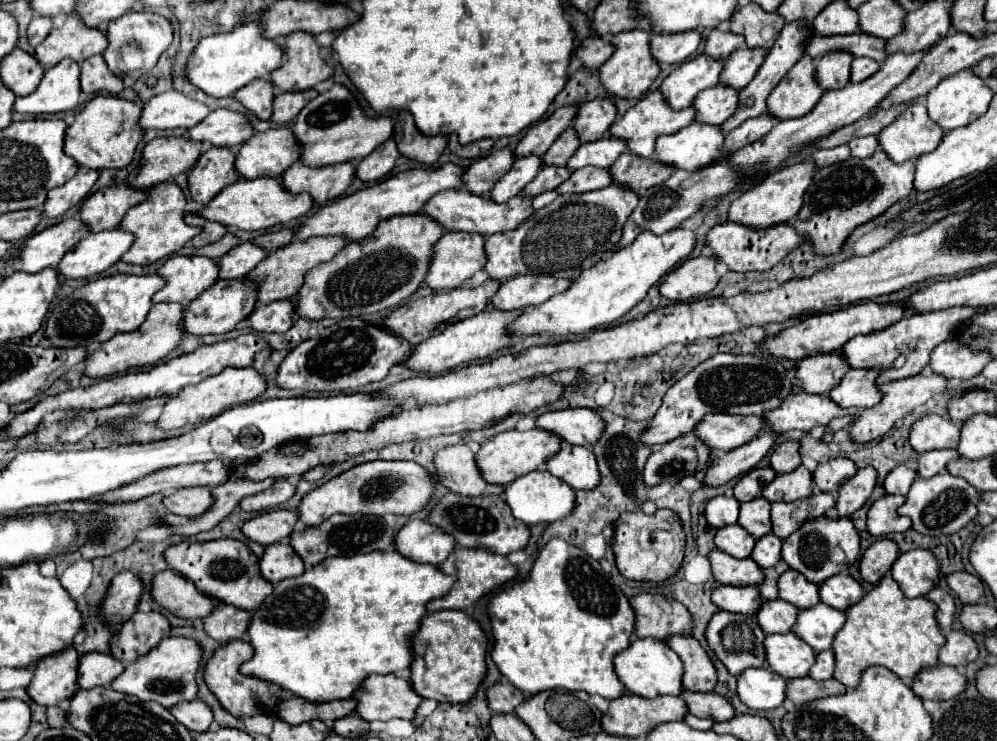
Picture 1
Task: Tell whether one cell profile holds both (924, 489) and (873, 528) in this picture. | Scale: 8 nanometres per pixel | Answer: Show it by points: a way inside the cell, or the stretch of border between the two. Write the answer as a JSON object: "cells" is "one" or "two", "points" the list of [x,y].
{"cells":"two","points":[[906,497],[906,501],[903,503],[903,506],[900,506],[898,508],[898,514],[910,518],[910,520],[912,521],[911,529]]}

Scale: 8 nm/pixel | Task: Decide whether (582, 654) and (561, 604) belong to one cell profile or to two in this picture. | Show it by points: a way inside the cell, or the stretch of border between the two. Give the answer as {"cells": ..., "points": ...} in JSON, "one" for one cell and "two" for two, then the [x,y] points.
{"cells":"one","points":[[581,656],[563,649]]}

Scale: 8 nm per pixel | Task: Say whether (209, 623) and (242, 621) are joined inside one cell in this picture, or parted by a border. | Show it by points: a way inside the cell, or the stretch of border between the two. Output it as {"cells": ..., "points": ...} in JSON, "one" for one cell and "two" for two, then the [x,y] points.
{"cells":"one","points":[[228,634]]}

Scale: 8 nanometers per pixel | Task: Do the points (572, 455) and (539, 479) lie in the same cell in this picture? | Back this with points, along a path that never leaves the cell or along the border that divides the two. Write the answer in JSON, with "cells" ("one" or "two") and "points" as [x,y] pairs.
{"cells":"two","points":[[544,468],[548,470],[548,472],[551,472],[554,476],[557,476],[558,478],[561,478],[564,482],[567,482],[576,491]]}

